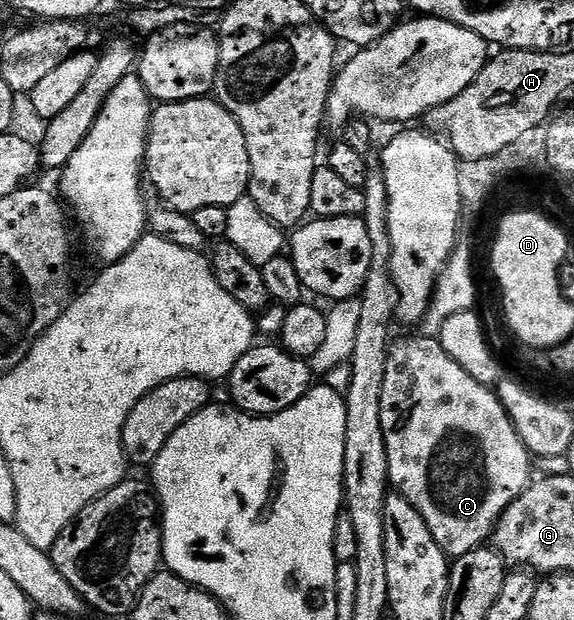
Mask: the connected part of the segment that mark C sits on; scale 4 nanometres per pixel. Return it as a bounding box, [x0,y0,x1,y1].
[380,335,532,559]

